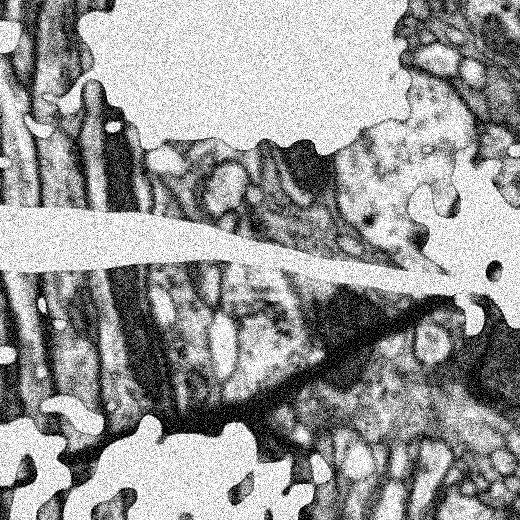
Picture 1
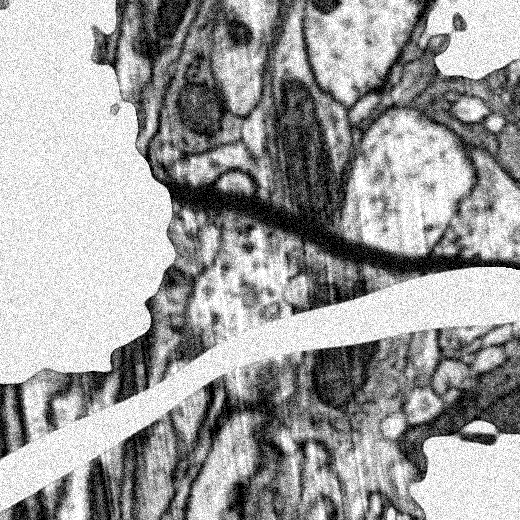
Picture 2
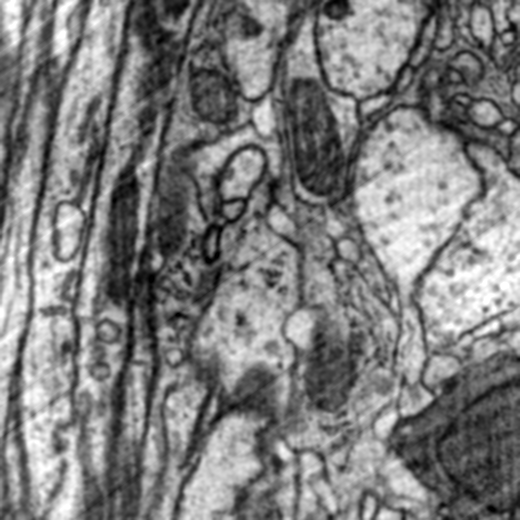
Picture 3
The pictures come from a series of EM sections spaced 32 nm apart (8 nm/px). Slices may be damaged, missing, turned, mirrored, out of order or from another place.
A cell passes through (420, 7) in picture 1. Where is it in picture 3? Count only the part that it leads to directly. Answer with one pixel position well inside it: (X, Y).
(468, 65)

